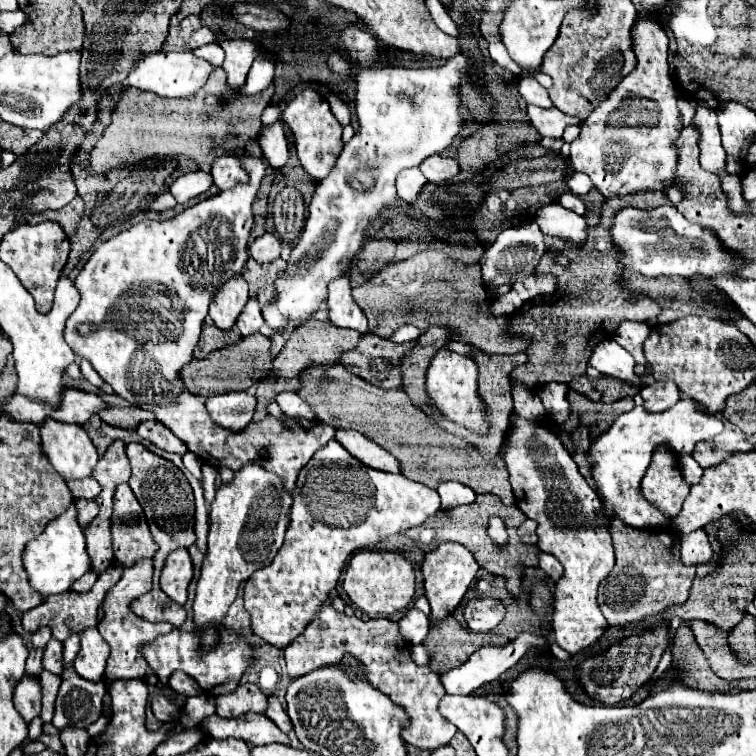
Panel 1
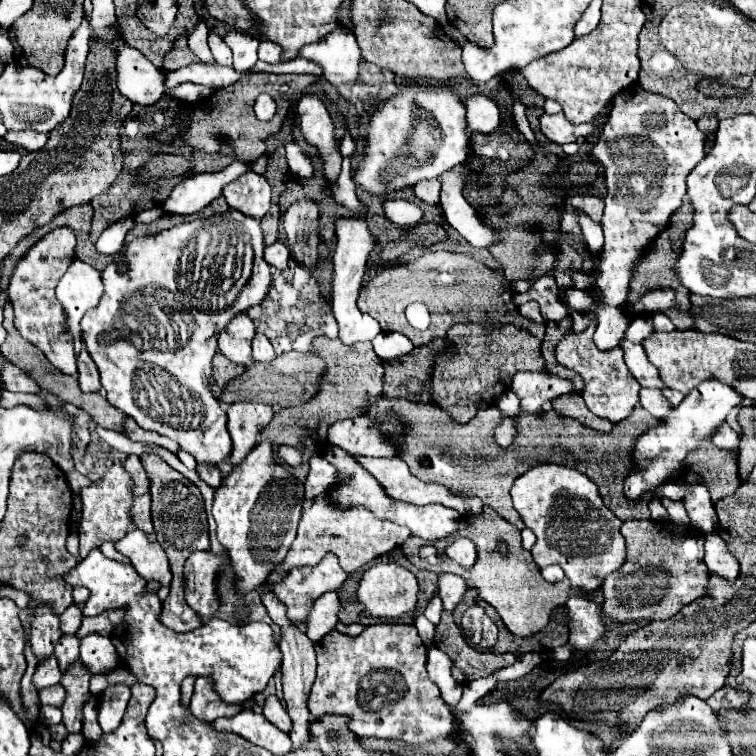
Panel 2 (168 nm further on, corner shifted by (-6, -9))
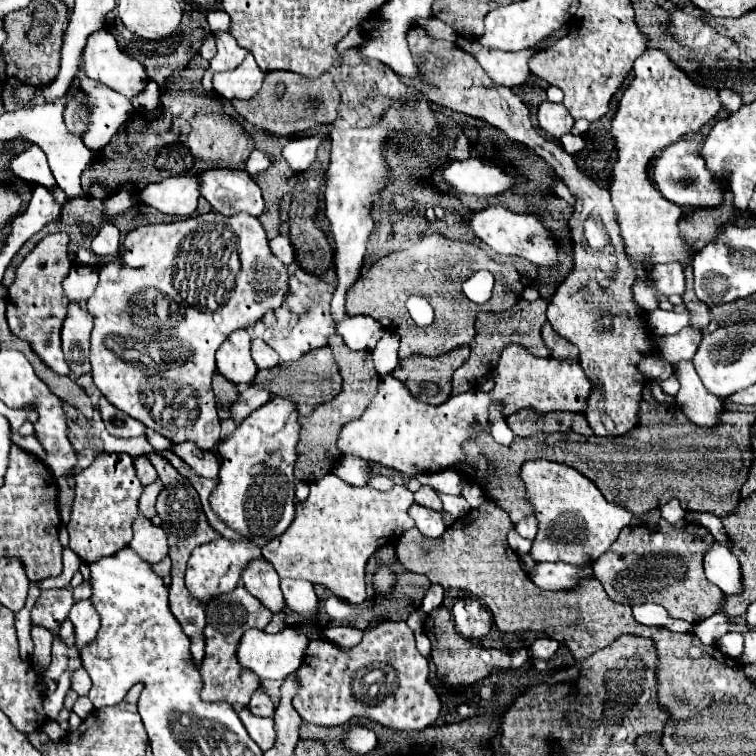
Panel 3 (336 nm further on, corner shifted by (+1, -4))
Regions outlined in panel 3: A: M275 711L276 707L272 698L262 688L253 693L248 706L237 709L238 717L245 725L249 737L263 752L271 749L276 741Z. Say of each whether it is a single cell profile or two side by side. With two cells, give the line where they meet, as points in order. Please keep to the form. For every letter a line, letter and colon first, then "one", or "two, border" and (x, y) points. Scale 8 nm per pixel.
A: two, border (246, 708), (249, 708), (258, 716), (273, 718)

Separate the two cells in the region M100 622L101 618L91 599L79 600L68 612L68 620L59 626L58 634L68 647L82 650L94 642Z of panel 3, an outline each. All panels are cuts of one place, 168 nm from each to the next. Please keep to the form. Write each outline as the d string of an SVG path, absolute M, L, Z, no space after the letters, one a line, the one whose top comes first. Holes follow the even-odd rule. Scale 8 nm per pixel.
M83 599L73 604L73 608L68 612L68 620L75 626L76 650L82 650L85 646L90 646L97 637L100 629L101 618L91 599Z
M66 620L59 626L58 634L68 647L74 646L76 639L75 626L72 626L71 620Z

